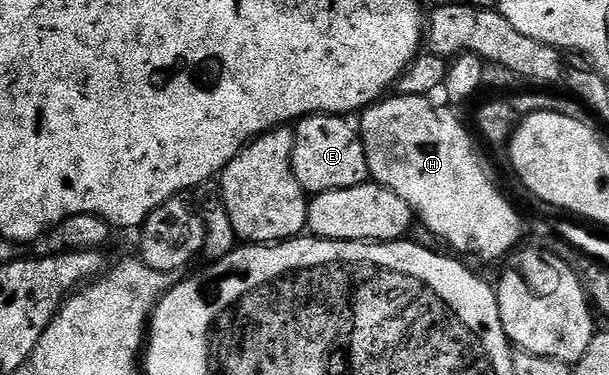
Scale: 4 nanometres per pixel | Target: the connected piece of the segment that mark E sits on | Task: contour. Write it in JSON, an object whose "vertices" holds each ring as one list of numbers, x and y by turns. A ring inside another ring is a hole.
{"vertices":[[309,114,294,126,292,171,309,196,363,186,369,181,366,148,359,129,347,117,338,114]]}

